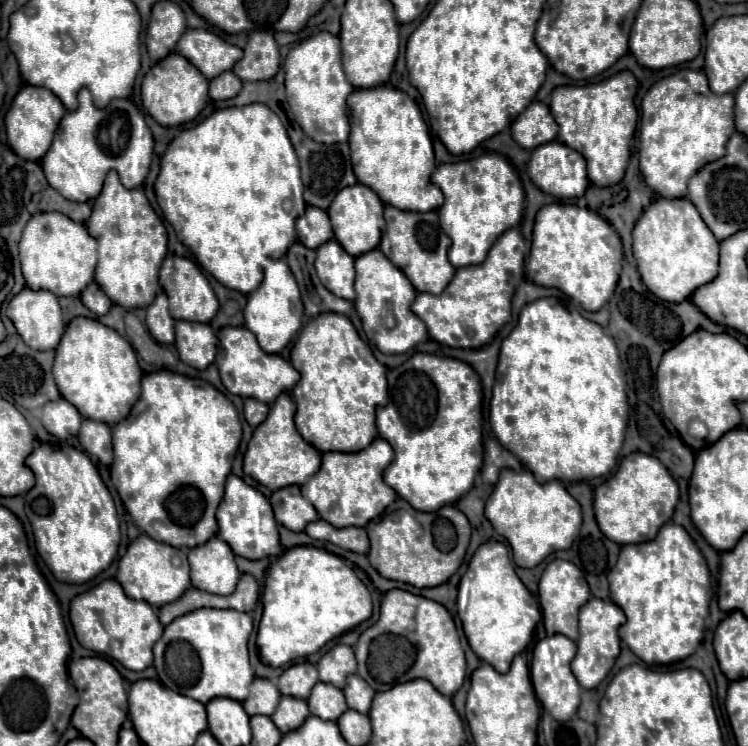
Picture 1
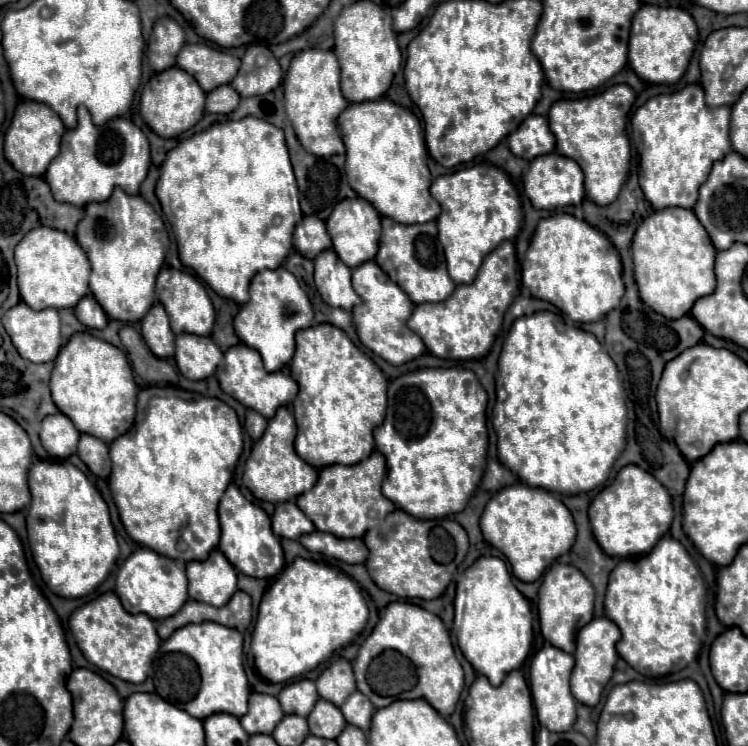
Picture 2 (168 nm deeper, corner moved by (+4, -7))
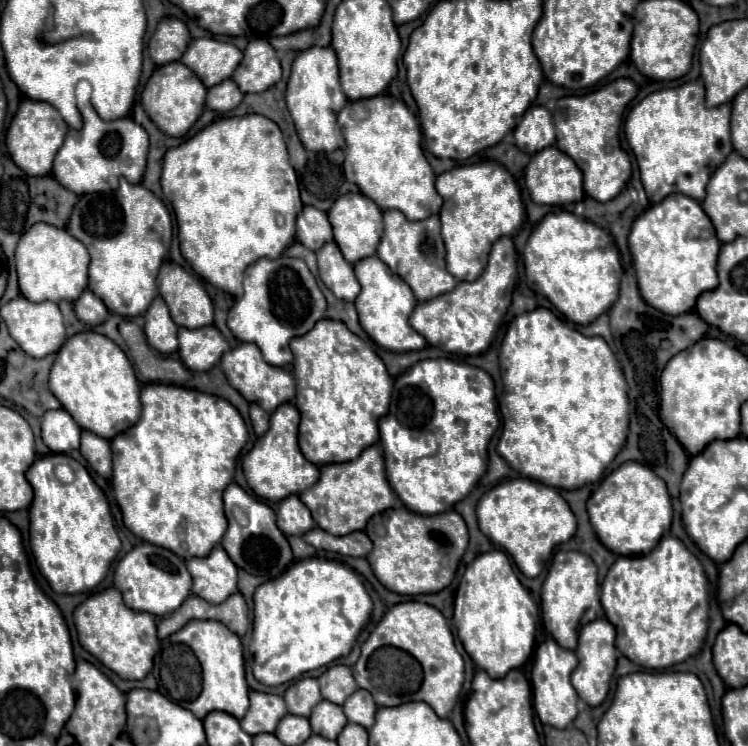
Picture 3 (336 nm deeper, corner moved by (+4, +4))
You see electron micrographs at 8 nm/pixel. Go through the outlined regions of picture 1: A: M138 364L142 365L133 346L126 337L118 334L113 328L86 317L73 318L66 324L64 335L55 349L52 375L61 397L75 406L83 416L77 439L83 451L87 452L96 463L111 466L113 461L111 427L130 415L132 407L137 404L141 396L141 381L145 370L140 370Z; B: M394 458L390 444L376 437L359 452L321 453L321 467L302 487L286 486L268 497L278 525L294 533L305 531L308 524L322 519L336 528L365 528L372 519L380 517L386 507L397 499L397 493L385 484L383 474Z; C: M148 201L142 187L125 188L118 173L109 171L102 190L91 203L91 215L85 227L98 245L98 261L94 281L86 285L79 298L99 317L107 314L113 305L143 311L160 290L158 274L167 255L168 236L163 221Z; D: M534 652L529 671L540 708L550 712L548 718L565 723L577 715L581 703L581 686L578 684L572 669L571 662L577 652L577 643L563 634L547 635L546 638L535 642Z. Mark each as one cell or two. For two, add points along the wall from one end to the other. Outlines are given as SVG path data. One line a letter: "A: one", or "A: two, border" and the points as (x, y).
A: two, border (83, 419), (103, 421), (111, 426)
B: two, border (301, 487), (300, 492), (317, 512), (319, 518)
C: two, border (94, 280), (103, 292), (113, 304)
D: one

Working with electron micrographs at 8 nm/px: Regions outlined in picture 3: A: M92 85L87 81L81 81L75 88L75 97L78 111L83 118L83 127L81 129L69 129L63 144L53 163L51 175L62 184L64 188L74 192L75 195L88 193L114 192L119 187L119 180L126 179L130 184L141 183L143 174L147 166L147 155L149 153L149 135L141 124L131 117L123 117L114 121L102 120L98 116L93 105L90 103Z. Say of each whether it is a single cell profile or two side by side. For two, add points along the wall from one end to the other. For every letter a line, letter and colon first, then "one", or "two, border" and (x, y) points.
A: one

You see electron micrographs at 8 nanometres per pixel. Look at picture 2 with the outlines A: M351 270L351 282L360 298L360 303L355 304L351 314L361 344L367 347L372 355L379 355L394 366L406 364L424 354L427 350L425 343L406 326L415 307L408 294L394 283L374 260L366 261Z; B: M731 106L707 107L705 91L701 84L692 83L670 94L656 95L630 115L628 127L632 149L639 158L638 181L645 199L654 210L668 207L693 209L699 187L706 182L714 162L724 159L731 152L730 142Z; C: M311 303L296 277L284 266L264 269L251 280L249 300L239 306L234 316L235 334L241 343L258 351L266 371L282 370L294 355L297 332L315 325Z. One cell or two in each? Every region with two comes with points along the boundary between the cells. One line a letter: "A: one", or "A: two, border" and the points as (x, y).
A: one
B: one
C: one

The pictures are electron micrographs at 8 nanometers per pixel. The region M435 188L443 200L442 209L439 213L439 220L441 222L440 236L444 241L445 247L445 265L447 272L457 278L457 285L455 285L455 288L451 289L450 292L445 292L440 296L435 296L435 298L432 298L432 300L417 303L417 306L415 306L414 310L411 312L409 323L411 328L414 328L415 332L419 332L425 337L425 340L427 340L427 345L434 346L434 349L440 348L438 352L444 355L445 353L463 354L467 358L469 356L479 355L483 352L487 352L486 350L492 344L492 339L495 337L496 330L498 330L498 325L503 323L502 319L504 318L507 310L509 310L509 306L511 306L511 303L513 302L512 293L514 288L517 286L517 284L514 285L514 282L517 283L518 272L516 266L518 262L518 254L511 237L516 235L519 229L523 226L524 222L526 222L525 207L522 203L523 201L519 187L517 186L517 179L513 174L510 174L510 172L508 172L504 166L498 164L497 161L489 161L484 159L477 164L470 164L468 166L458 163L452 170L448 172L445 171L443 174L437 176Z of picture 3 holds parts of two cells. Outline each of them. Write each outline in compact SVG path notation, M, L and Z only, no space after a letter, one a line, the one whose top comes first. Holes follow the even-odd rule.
M482 160L479 163L462 165L456 164L450 171L437 176L435 188L443 205L439 213L440 236L444 241L445 265L447 272L457 278L457 281L473 281L482 275L495 240L503 236L513 237L526 222L525 207L521 198L517 179L497 161Z
M509 236L494 241L482 275L473 281L457 281L450 292L435 296L432 300L417 303L411 312L409 323L415 332L421 333L427 345L440 348L445 355L463 354L466 358L479 355L492 344L498 325L513 302L514 282L517 283L517 249Z

